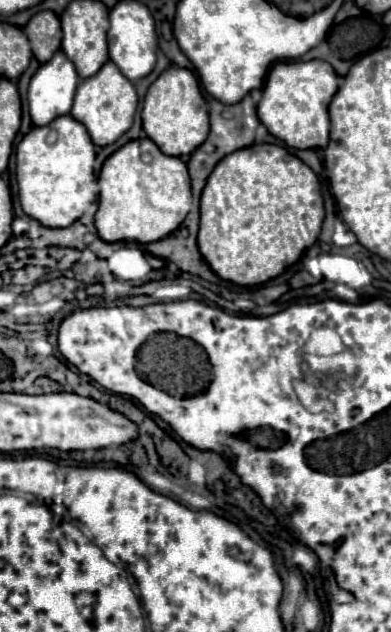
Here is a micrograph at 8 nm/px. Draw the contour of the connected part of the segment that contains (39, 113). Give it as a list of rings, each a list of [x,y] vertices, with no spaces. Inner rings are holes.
[[[61,51],[37,69],[29,83],[29,113],[35,127],[49,125],[53,119],[69,113],[77,81],[73,63]]]

